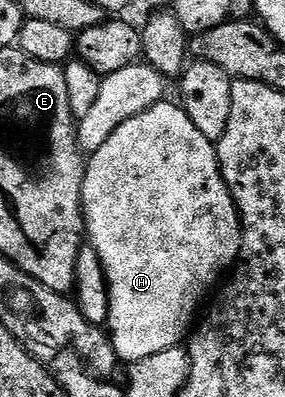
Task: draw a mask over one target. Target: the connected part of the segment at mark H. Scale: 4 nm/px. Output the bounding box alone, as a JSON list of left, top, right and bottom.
[81,102,241,366]

